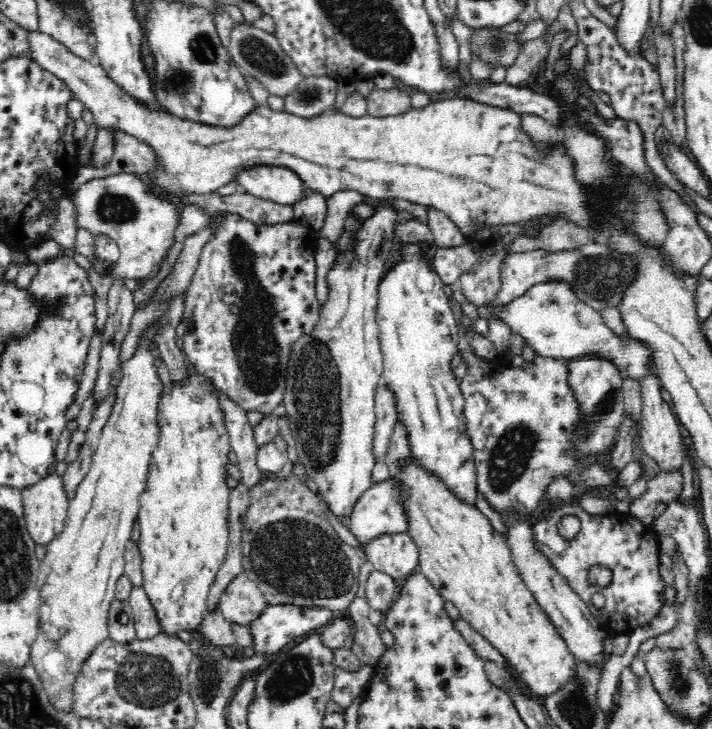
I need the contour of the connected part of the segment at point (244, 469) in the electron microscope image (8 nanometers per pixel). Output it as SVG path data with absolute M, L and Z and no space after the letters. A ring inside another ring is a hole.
M222 392L220 394L232 450L238 455L237 466L241 472L240 481L251 491L262 482L262 474L255 459L259 446L255 441L254 427L250 425L248 413L243 408L235 405Z

